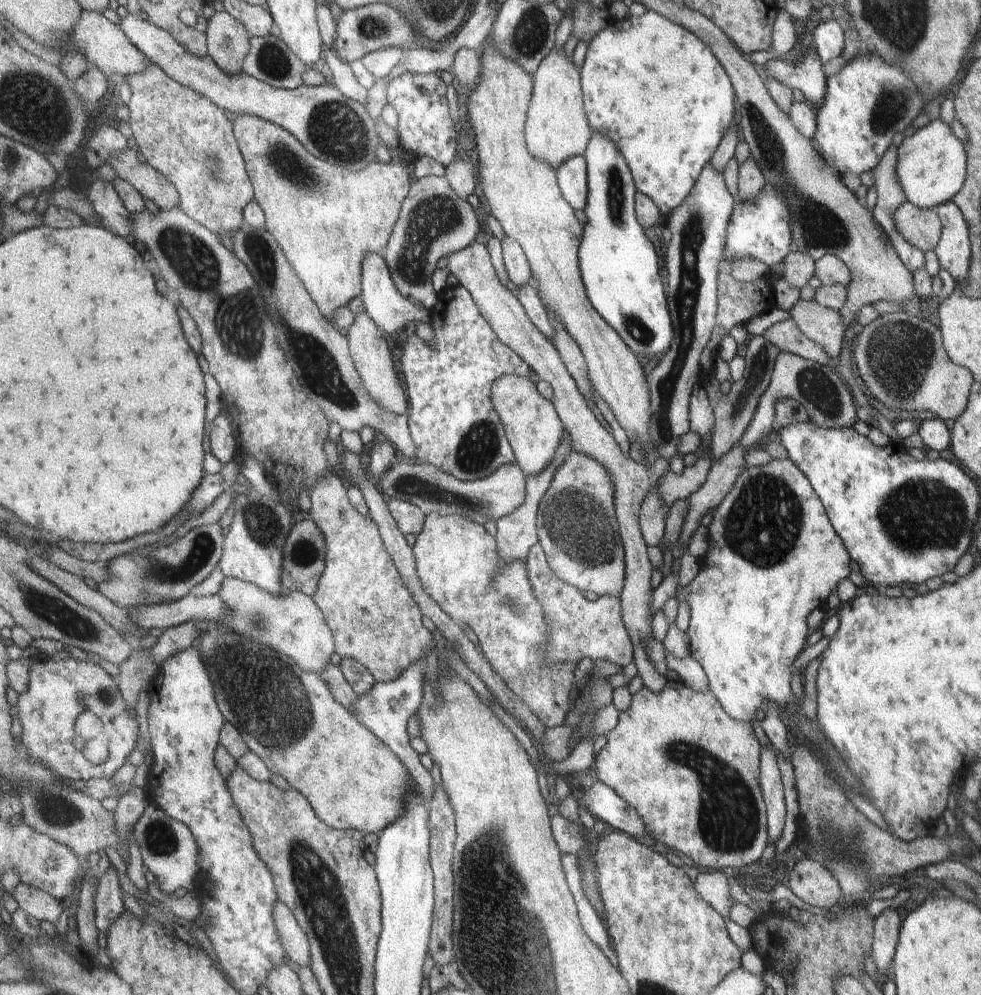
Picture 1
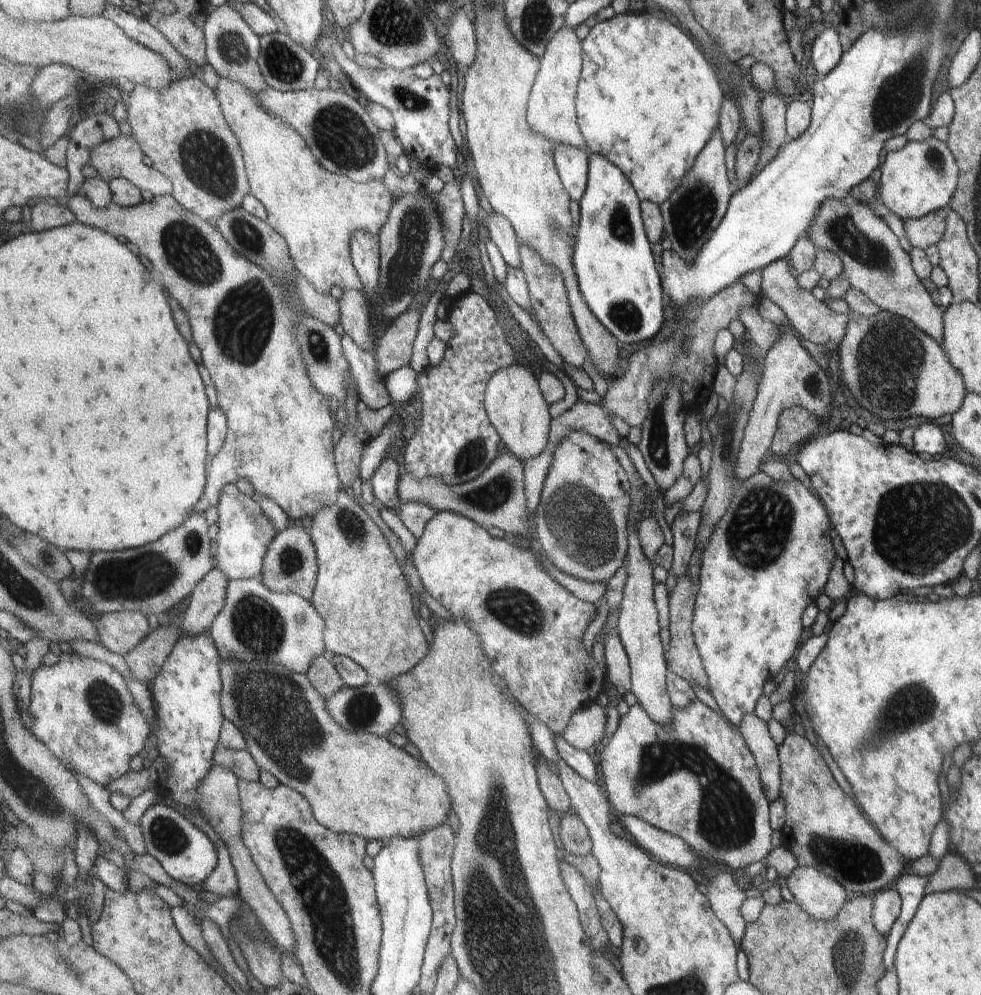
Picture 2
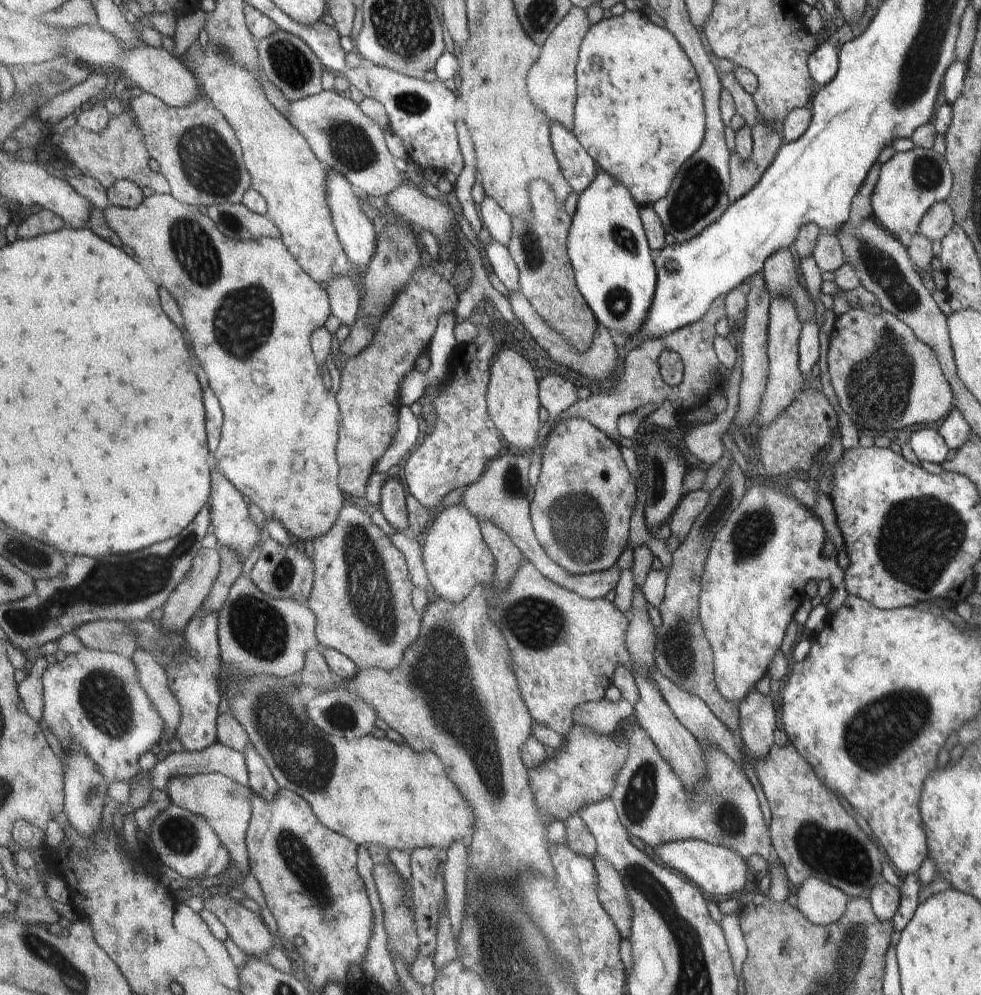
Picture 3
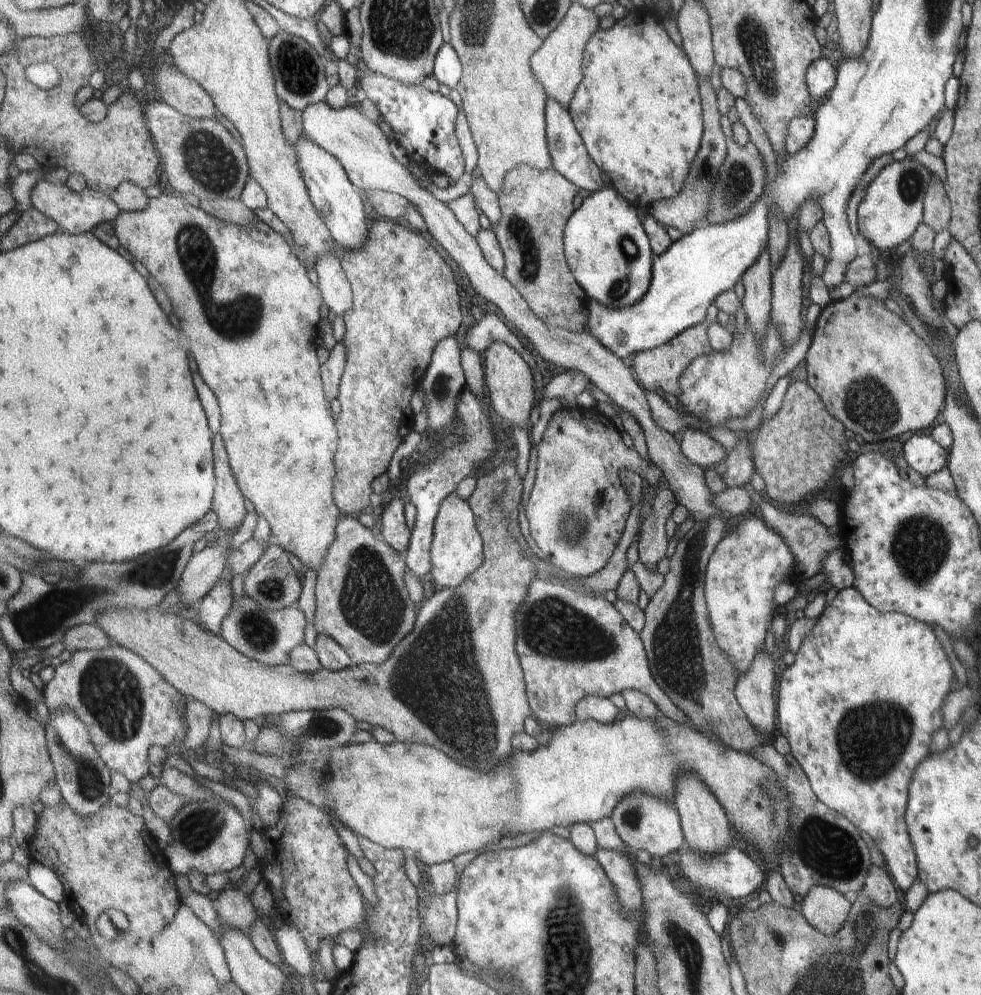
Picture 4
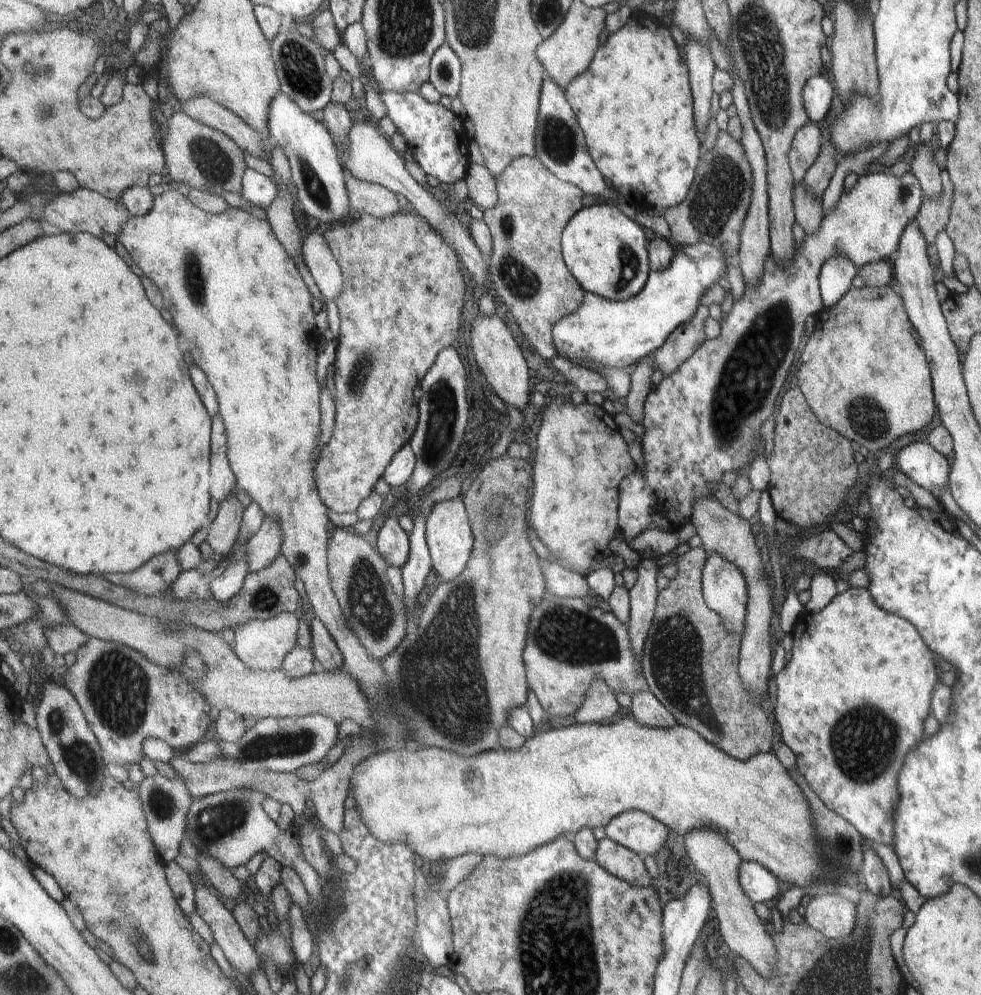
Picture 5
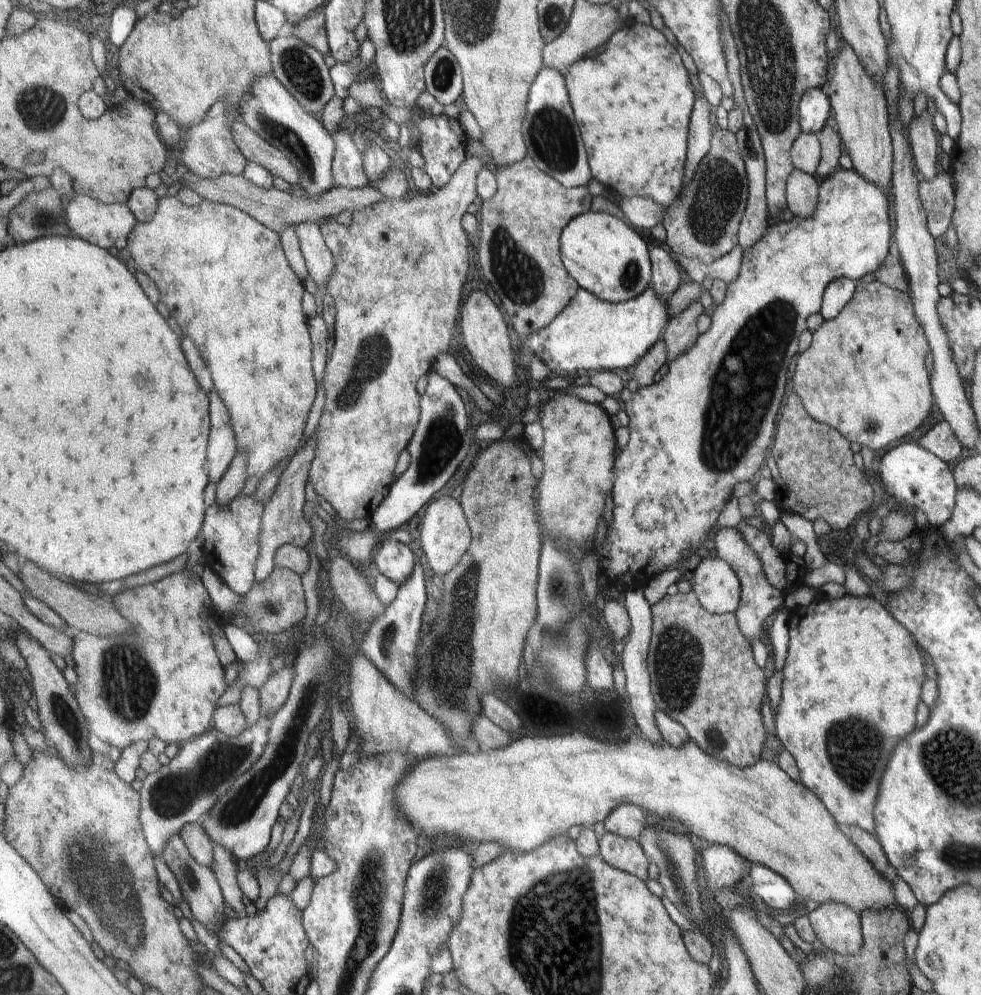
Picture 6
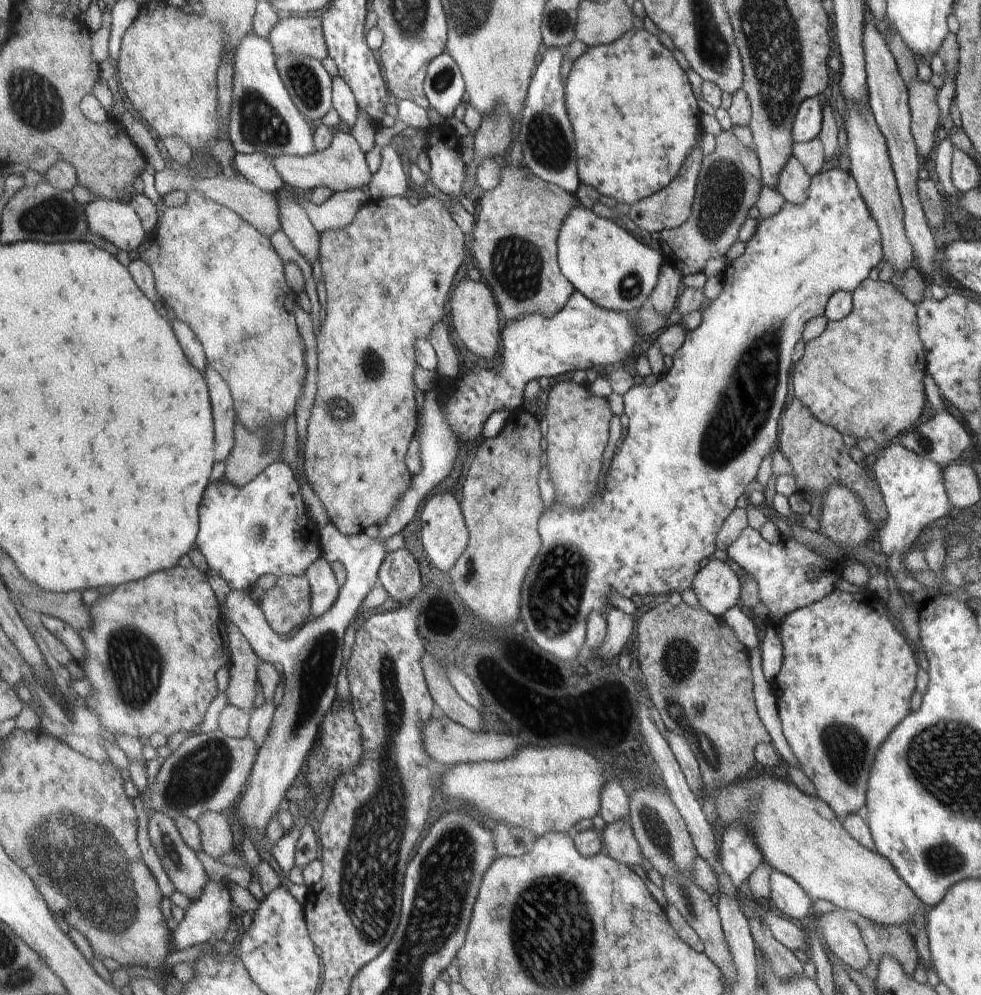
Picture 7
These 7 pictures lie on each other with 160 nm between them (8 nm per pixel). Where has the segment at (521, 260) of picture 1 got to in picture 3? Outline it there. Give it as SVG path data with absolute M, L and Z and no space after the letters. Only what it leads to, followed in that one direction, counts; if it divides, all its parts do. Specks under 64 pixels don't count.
M485 195L480 202L479 218L481 224L489 230L491 238L507 247L513 234L512 216L495 199Z

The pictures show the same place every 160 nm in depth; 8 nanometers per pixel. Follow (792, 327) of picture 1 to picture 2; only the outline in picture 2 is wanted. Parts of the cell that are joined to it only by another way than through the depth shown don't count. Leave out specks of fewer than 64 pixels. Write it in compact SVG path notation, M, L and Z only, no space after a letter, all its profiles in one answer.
M754 306L741 308L736 319L745 327L755 345L766 352L775 344L775 340L779 336L779 325L764 320L761 316L758 316L755 309Z

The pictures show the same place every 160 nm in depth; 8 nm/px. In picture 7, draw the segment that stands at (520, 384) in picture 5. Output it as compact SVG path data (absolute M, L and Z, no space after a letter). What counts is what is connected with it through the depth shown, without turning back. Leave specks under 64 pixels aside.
M473 279L459 283L450 296L450 313L454 329L466 348L486 360L493 360L499 348L501 334L501 310L493 292L483 284Z

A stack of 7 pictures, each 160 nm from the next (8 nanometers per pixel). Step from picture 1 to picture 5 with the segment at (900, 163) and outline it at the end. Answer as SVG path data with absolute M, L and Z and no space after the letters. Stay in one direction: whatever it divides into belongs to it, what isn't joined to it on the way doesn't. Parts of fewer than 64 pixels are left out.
M871 170L868 174L860 175L855 181L855 184L846 191L841 191L837 202L833 209L822 212L822 217L819 226L814 233L805 233L800 244L795 243L792 248L792 256L788 263L784 265L778 265L769 255L764 258L762 269L756 285L745 285L742 295L732 301L731 308L728 315L723 318L723 321L719 322L720 331L717 338L705 339L699 348L671 375L664 377L662 381L655 387L648 395L644 404L644 417L640 423L643 426L644 433L641 435L641 450L642 457L644 458L644 468L637 469L629 476L625 476L619 484L619 508L617 508L617 514L619 514L619 520L617 520L617 527L622 533L622 540L625 544L633 546L632 542L643 534L647 528L653 528L655 525L660 530L668 532L676 532L679 527L685 523L693 524L694 520L694 505L700 499L714 498L715 484L721 480L721 476L725 472L735 472L737 470L743 470L749 462L751 462L751 456L753 456L753 450L755 450L755 444L757 444L757 436L759 436L759 426L772 415L773 406L775 406L775 398L785 382L785 376L793 358L795 358L795 352L799 349L799 341L804 338L803 323L807 316L814 316L821 310L820 304L820 290L818 285L818 276L820 268L827 259L832 256L845 256L846 259L856 268L860 269L863 265L871 264L877 261L883 261L883 258L892 257L893 251L898 245L900 234L902 233L905 224L914 220L917 214L921 199L922 192L919 188L918 180L913 176L913 173L906 172L900 178L894 178L894 176L886 170Z

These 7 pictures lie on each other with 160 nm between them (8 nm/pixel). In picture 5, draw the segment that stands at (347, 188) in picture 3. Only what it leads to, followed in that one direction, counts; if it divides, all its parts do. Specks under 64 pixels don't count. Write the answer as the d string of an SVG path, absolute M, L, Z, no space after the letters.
M282 90L277 93L270 106L269 122L270 138L274 144L278 144L290 160L292 168L292 177L294 186L297 190L297 196L301 204L301 208L307 215L319 221L319 224L331 224L333 220L343 220L345 216L351 216L353 213L350 210L350 200L347 190L346 173L343 168L343 162L338 155L334 137L328 131L326 125L320 121L319 116L307 114L286 92Z

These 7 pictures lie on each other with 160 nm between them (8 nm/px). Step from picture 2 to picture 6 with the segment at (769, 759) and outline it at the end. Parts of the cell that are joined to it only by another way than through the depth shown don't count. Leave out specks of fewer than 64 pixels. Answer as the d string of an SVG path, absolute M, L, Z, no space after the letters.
M735 527L716 529L715 536L712 539L715 543L714 551L716 556L730 565L737 573L738 579L742 581L742 598L739 599L739 606L734 612L739 628L741 628L743 636L746 637L748 642L753 639L759 639L759 636L763 636L761 630L763 621L769 614L773 614L775 608L782 604L784 594L771 588L770 584L767 584L767 579L761 570L759 560L751 548L749 548L749 545L741 539Z

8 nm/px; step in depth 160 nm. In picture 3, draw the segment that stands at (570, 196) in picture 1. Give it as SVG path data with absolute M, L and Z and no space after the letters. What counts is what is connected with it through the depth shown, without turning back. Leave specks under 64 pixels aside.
M559 121L550 123L552 144L564 177L578 194L585 192L598 175L598 164L578 137Z

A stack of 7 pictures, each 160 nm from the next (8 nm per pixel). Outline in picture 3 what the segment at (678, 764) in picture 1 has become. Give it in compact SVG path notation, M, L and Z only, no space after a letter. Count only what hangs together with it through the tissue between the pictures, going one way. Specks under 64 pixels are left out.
M631 720L622 732L630 740L630 756L616 779L611 799L618 808L627 832L647 843L649 849L665 843L699 839L731 849L745 861L751 854L757 854L768 866L767 899L775 903L785 901L790 894L785 870L770 843L757 796L740 767L717 747L706 747L703 749L706 778L693 791L689 791L662 757L655 741L639 723Z

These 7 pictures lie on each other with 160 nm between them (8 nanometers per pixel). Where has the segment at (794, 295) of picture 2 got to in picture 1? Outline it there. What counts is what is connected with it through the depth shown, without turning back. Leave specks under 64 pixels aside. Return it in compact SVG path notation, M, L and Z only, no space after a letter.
M798 299L786 314L796 324L799 332L828 357L835 358L847 342L842 316L836 310L817 304L815 299Z

